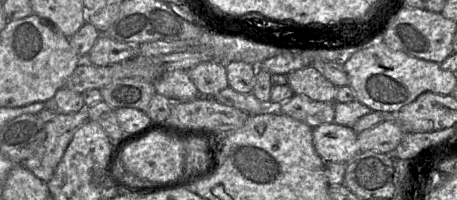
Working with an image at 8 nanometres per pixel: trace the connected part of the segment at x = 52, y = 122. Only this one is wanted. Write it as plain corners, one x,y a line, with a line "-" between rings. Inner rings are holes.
88,106
71,114
58,114
47,109
38,112
45,137
34,154
21,164
47,183
54,175
74,133
89,120

